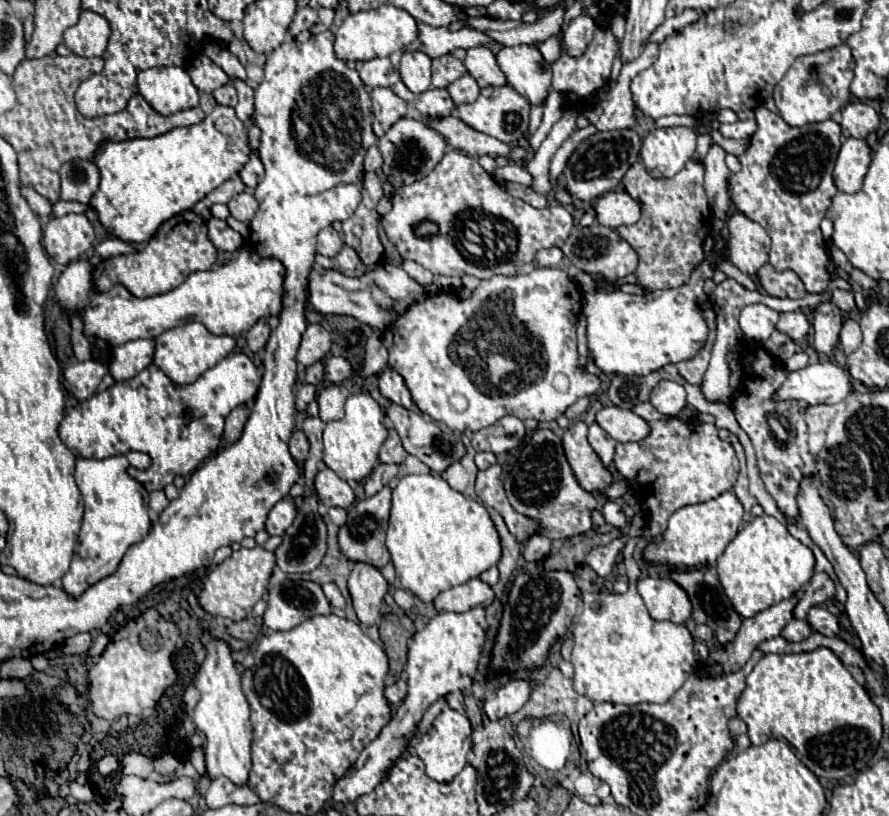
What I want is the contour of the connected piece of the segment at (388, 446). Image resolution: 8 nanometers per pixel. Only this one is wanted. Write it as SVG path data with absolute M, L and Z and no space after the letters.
M389 429L389 437L387 437L387 441L383 443L383 447L379 451L379 461L381 463L401 465L405 461L405 457L407 457L407 451L403 449L397 431L395 429Z

